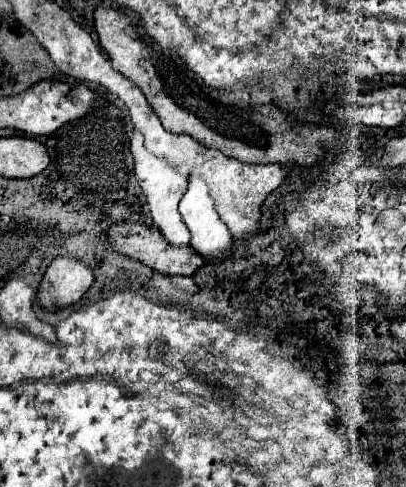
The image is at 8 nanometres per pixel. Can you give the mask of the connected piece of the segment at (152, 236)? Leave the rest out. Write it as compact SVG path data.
M122 223L122 225L114 225L110 231L110 241L112 241L112 247L128 257L134 257L142 263L146 263L148 267L156 269L158 273L164 273L164 275L188 275L192 277L194 271L198 267L202 267L204 263L208 263L202 255L198 255L190 245L184 245L184 247L176 247L172 243L168 243L164 239L164 235L156 229L156 227L144 227L144 225L138 225L138 223Z

